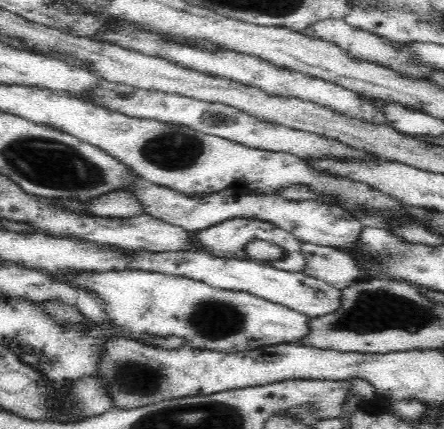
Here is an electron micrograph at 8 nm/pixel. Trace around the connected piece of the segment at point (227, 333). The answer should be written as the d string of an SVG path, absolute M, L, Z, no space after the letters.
M123 270L103 273L67 274L66 276L59 278L62 278L65 283L72 283L72 285L76 285L81 289L92 291L94 295L102 301L104 310L110 317L109 322L113 325L130 329L137 335L152 335L153 337L171 337L171 335L173 335L175 337L182 337L183 339L187 339L187 346L194 347L195 349L213 349L215 351L223 351L225 353L235 353L235 351L241 352L255 349L255 347L261 347L261 345L293 344L293 341L299 341L299 339L301 339L301 337L305 337L305 335L307 335L307 331L309 331L309 328L307 328L309 317L305 314L293 311L283 305L274 304L272 301L267 301L265 298L260 298L247 292L217 289L203 283L202 281L195 281L188 277L179 277L174 276L173 274L163 274L159 272L151 273L137 270Z

